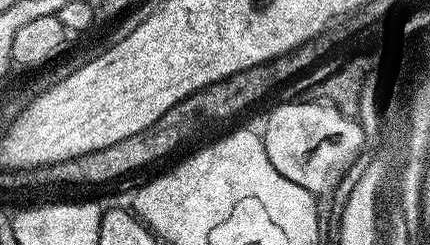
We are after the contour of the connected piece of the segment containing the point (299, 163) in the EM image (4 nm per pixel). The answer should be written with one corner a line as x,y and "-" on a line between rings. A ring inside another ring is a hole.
305,99
304,104
280,104
262,127
264,149
278,174
298,182
302,190
327,193
344,171
365,151
363,129
357,119
344,116
328,102

